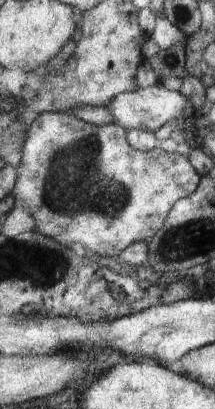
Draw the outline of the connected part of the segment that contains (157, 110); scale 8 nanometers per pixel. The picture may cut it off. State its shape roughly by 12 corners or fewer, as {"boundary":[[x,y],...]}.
{"boundary":[[158,83],[106,108],[124,130],[180,122],[186,99]]}

